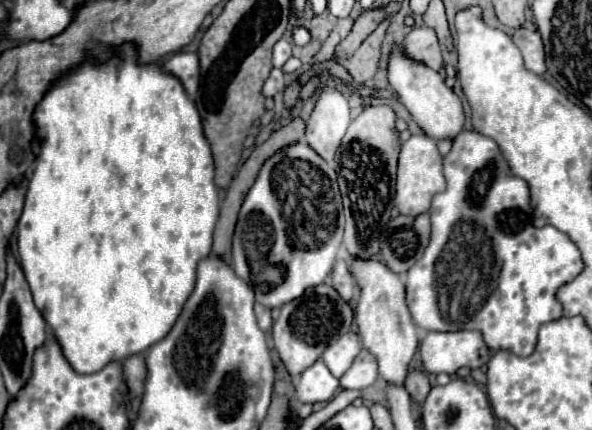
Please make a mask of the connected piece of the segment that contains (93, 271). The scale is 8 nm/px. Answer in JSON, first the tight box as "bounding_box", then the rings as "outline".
{"bounding_box":[16,44,218,374],"outline":[[[124,44],[118,48],[116,56],[104,64],[82,64],[70,76],[64,76],[46,92],[46,100],[38,104],[38,128],[42,128],[42,148],[38,148],[38,166],[28,180],[24,212],[18,220],[16,242],[20,264],[24,276],[30,284],[34,304],[46,318],[56,342],[62,348],[64,358],[78,374],[92,374],[108,366],[110,362],[124,360],[128,356],[146,352],[152,344],[160,342],[176,318],[182,312],[184,302],[194,290],[196,280],[196,264],[210,254],[213,244],[214,226],[218,220],[218,190],[214,186],[214,162],[210,146],[202,134],[202,122],[198,110],[188,100],[186,92],[182,92],[182,84],[174,80],[174,76],[166,76],[166,72],[158,72],[160,64],[140,66],[136,64],[136,52],[132,44]]]}

